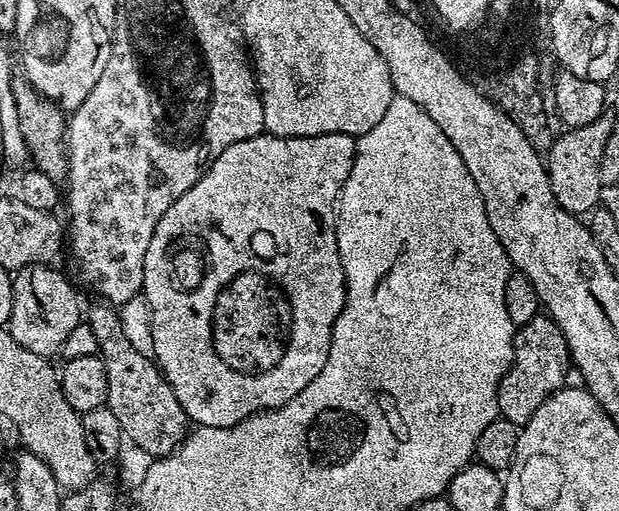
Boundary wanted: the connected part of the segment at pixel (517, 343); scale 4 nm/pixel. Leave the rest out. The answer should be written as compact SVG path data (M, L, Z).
M545 314L533 316L527 324L517 329L514 338L514 360L510 369L506 371L506 379L498 386L498 411L501 419L524 426L544 406L544 402L550 399L550 395L562 389L566 382L566 372L572 366L570 359L570 347L566 345L564 334L556 326L556 322Z

